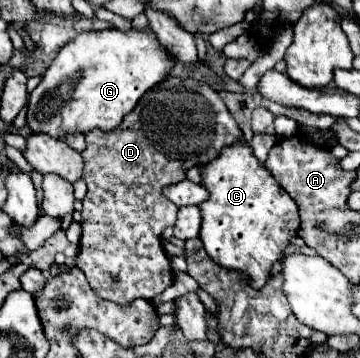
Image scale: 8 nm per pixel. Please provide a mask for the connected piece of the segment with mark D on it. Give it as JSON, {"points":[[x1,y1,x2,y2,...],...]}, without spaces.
{"points":[[168,75,164,81,146,91,132,113,124,117,116,133,88,133,86,151,82,153,88,193,82,201,82,239,80,253,76,255,74,263,84,271,98,297,128,305,136,297,150,301,172,285,174,273,160,237,166,227,176,223,178,207,162,195,162,189,170,183,182,181,190,167,214,161,224,147,230,147,242,139,244,135,238,123,226,109,220,95,206,81,192,77,182,79,174,75]]}

